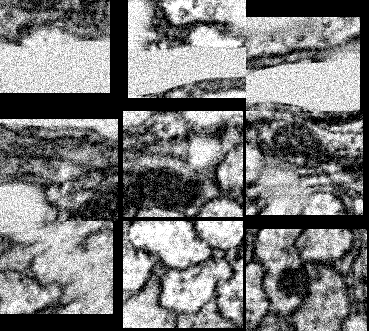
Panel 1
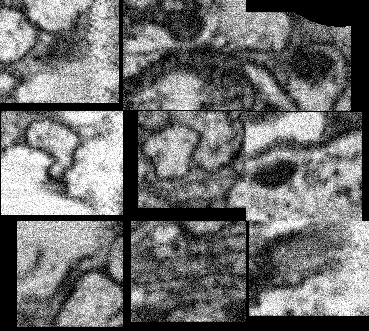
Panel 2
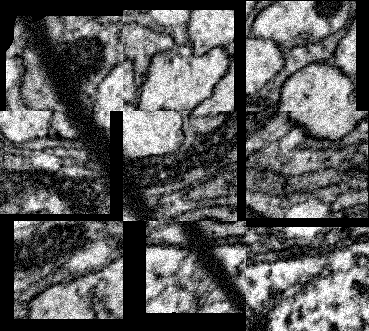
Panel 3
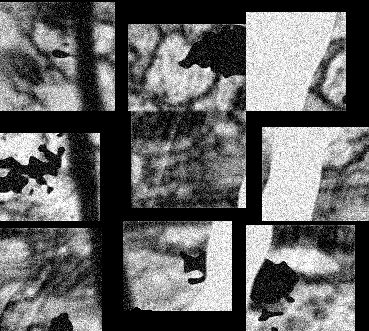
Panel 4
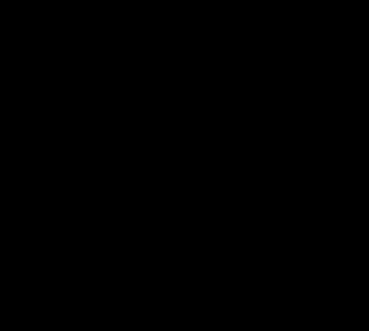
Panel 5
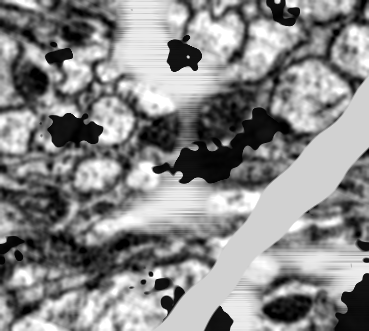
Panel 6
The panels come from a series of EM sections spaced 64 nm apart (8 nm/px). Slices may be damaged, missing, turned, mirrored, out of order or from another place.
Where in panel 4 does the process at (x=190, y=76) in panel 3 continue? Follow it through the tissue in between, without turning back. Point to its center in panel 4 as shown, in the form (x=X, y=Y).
(x=177, y=72)

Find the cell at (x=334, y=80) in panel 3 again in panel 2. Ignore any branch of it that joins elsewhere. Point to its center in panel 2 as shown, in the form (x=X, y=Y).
(x=92, y=315)

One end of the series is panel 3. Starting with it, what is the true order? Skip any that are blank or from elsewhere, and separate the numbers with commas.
3, 1, 6, 2, 4

